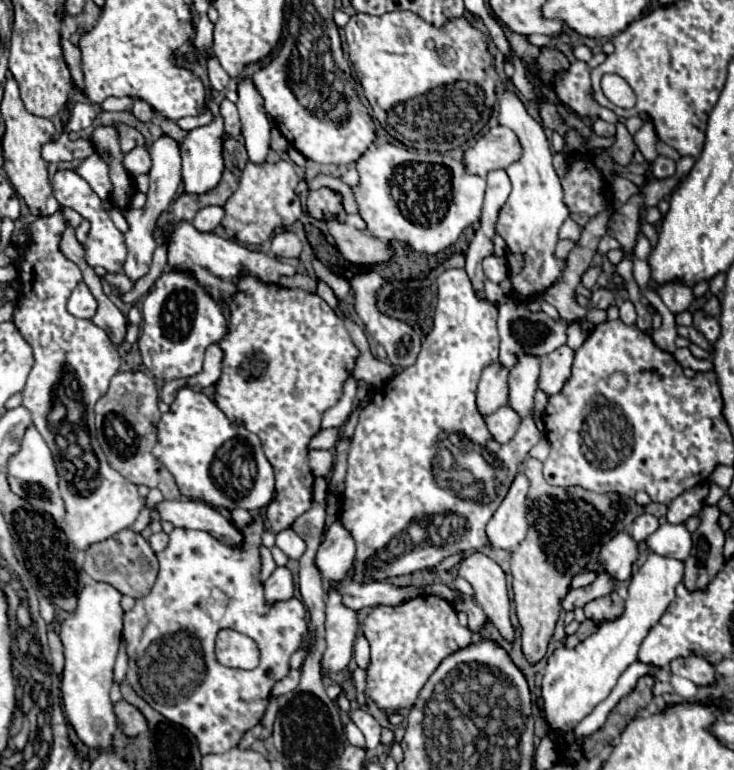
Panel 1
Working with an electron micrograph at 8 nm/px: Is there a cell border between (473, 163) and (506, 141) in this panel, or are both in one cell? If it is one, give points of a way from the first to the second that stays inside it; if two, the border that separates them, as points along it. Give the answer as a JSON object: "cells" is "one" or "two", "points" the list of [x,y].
{"cells":"one","points":[[489,152]]}

